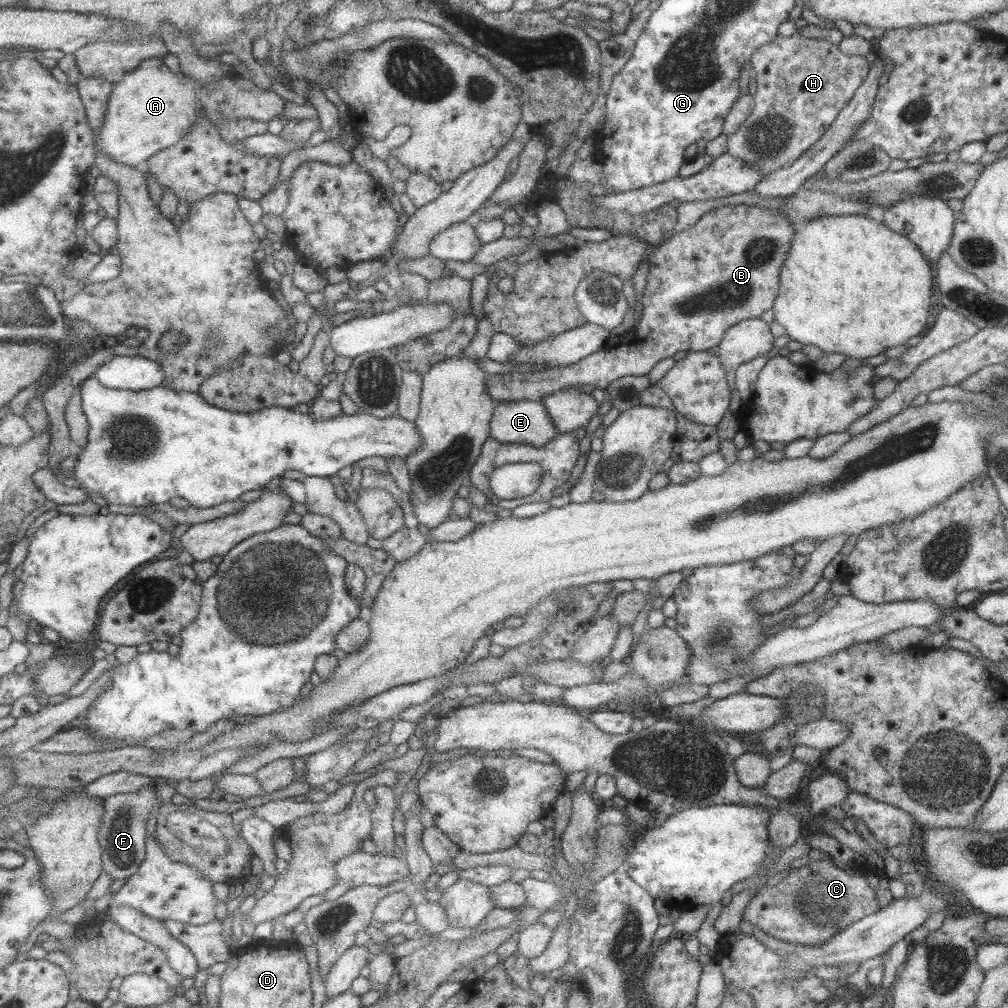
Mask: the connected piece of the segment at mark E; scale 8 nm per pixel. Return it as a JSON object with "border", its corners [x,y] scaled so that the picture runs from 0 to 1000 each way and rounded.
{"border":[[[537,397],[491,399],[484,428],[491,438],[537,443],[553,431]]]}

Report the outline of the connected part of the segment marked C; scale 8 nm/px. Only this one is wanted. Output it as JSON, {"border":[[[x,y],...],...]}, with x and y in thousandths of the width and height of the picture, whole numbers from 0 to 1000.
{"border":[[[821,852],[805,854],[784,865],[771,877],[751,885],[737,903],[735,914],[781,936],[805,940],[818,937],[844,915],[873,903],[857,868],[865,861],[865,857],[854,861],[834,859]]]}

